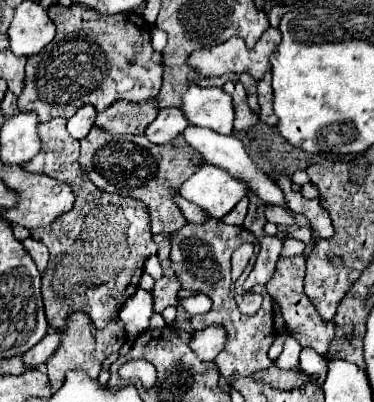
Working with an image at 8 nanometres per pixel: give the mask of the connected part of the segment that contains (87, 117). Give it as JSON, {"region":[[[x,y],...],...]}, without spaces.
{"region":[[[90,105],[80,107],[78,113],[76,113],[72,119],[68,119],[68,133],[70,133],[74,139],[78,139],[78,141],[84,139],[84,137],[90,133],[90,129],[92,129],[94,119],[96,119],[94,107],[90,107]]]}

